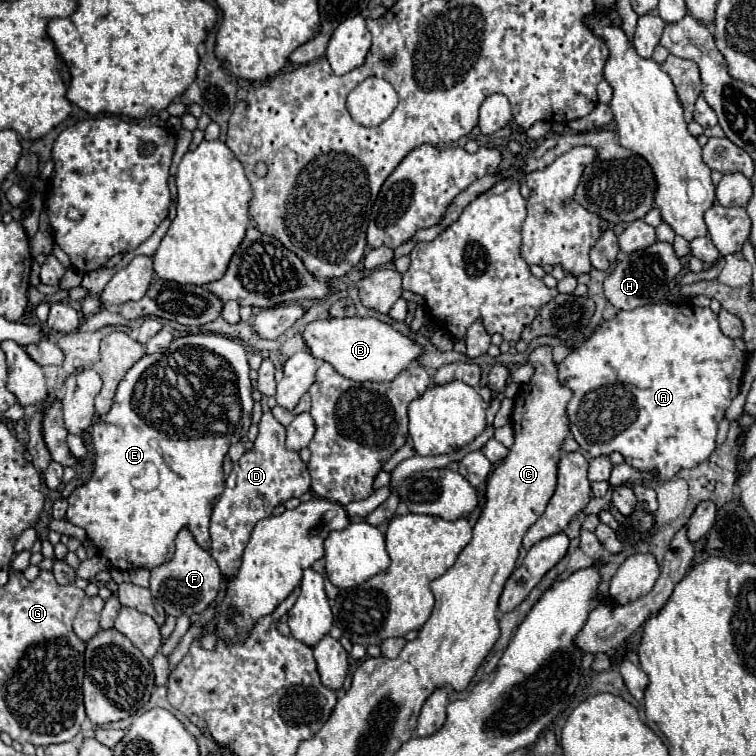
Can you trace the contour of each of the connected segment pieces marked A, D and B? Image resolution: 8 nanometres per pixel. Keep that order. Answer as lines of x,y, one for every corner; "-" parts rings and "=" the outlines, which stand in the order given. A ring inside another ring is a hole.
646,305
638,307
634,311
618,311
618,315
610,321
602,321
598,329
592,333
590,339
586,339
576,351
572,351
560,365
558,365
558,379
564,387
572,391
572,399
566,407
566,415
570,421
570,433
580,445
580,449
588,457
600,457
600,455
610,455
610,453
622,453
628,465
642,469
642,471
658,471
660,481
672,479
680,469
690,469
700,465
710,457
710,453
716,449
716,429
718,423
724,417
724,411
732,403
732,399
740,393
740,379
744,373
744,361
748,357
746,345
742,339
728,339
720,327
718,327
718,317
706,307
700,309
696,305
=
264,409
262,421
260,421
260,431
254,441
254,447
246,451
240,461
234,465
232,473
226,479
224,491
218,497
218,501
212,507
212,521
210,521
210,555
220,567
220,573
230,579
242,559
242,551
248,543
250,531
254,525
270,517
274,507
286,503
292,497
300,497
306,491
310,491
310,473
308,465
300,459
296,451
286,449
284,445
284,427
272,417
270,409
=
328,317
312,321
304,327
302,337
316,359
330,363
342,377
352,381
392,381
422,353
420,345
394,331
388,323
364,317

